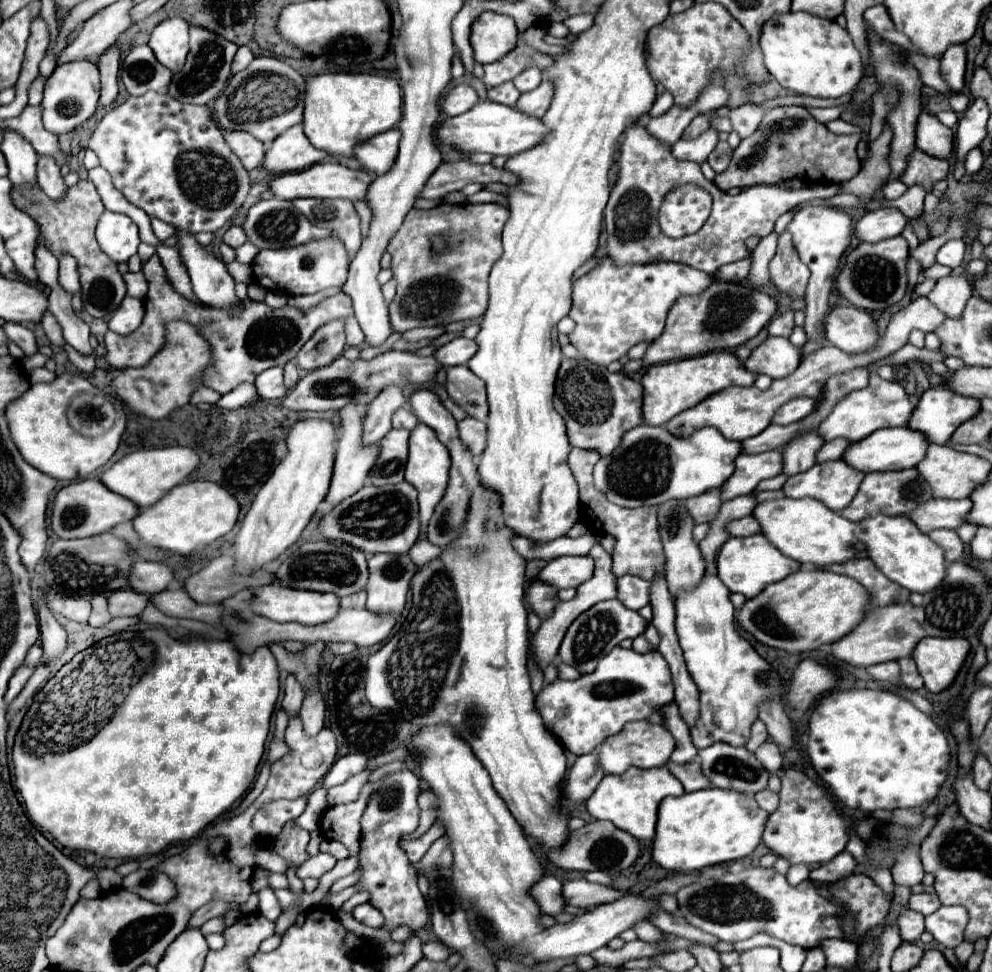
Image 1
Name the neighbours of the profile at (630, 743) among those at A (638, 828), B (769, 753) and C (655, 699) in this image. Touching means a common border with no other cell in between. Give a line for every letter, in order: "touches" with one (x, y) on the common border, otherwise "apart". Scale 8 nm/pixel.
A: touches (636, 767)
B: apart
C: touches (619, 731)

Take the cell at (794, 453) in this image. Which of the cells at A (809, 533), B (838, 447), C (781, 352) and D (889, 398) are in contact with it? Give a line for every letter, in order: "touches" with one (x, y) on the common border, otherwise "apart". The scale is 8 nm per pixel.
A: apart
B: touches (818, 451)
C: apart
D: touches (820, 435)

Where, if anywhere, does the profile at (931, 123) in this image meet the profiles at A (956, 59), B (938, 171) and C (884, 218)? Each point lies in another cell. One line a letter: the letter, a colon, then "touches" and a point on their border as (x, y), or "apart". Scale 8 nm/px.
A: apart
B: touches (930, 155)
C: apart

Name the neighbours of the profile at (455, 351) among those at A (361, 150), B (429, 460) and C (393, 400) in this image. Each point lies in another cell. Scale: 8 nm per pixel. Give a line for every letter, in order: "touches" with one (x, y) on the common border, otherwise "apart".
A: apart
B: apart
C: apart

